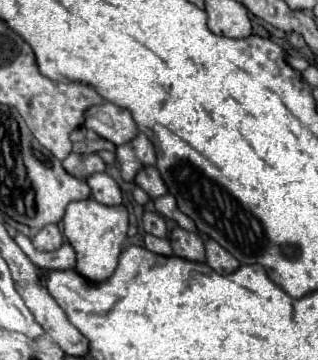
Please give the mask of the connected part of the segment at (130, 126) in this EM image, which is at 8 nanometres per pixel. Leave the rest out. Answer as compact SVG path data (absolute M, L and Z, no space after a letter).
M111 102L89 108L85 114L83 126L95 130L101 138L111 140L117 146L133 140L139 134L131 112L125 108L119 108Z

